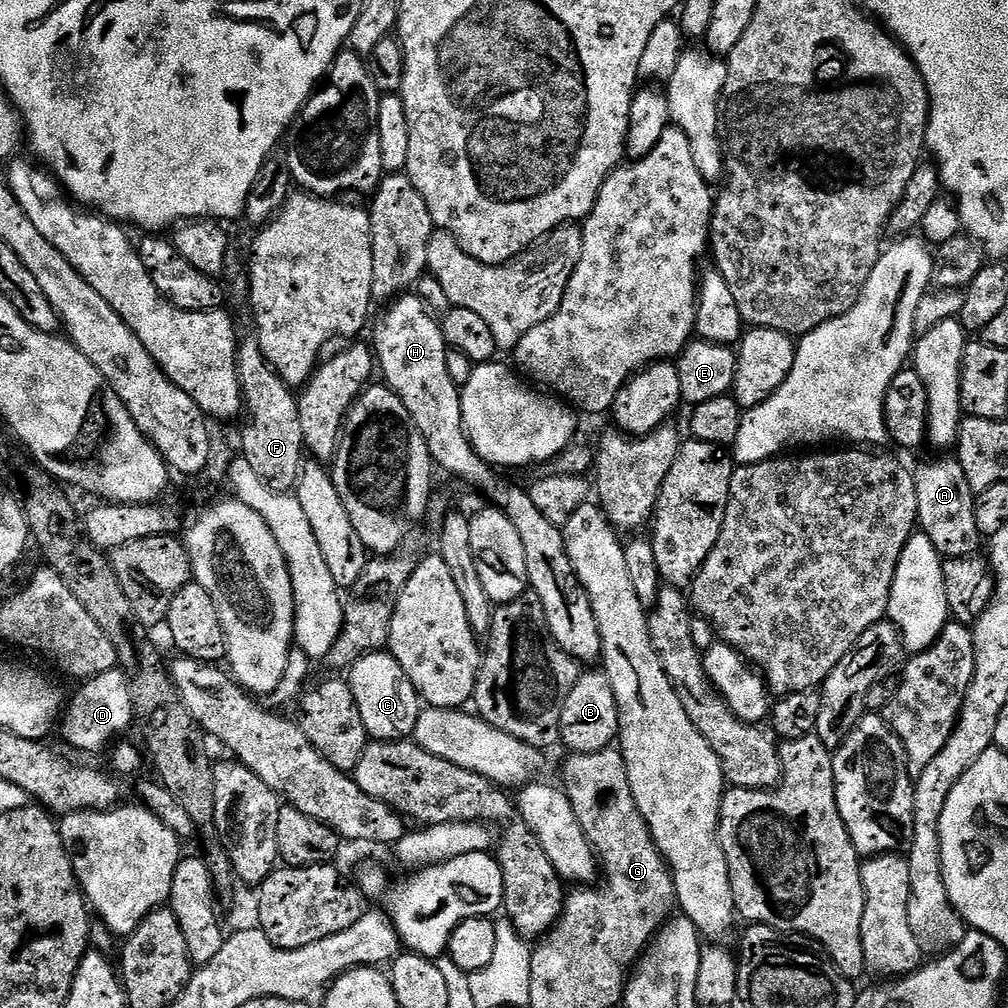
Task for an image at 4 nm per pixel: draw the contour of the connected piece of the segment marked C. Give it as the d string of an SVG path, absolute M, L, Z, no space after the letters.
M377 651L363 655L350 666L346 680L364 729L373 741L399 743L413 735L420 713L420 699L391 653Z

